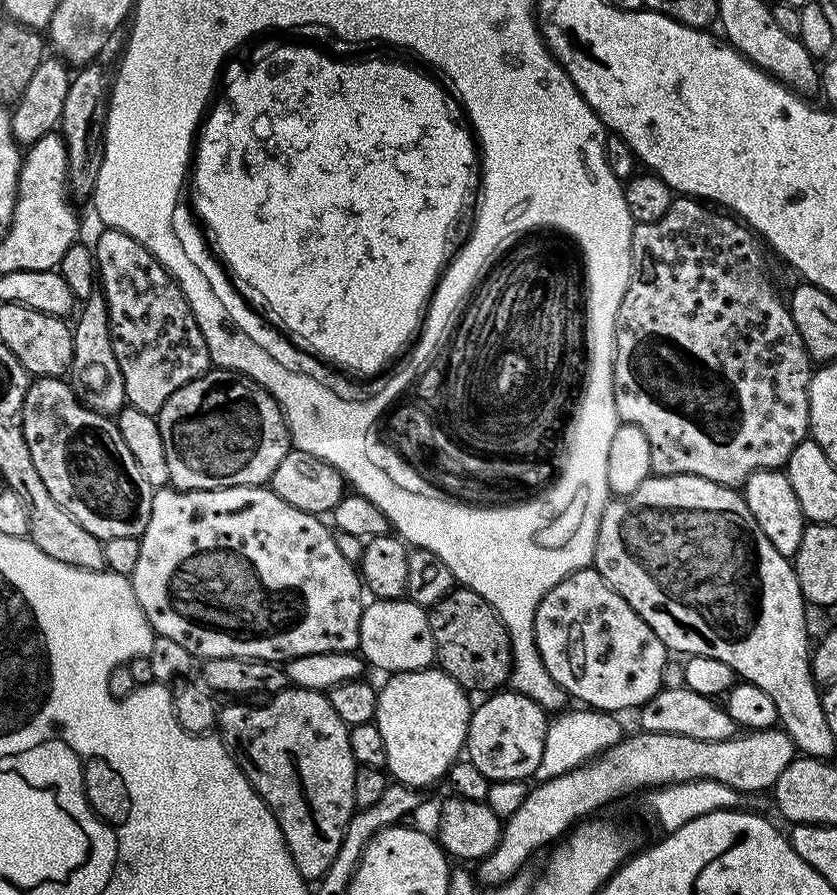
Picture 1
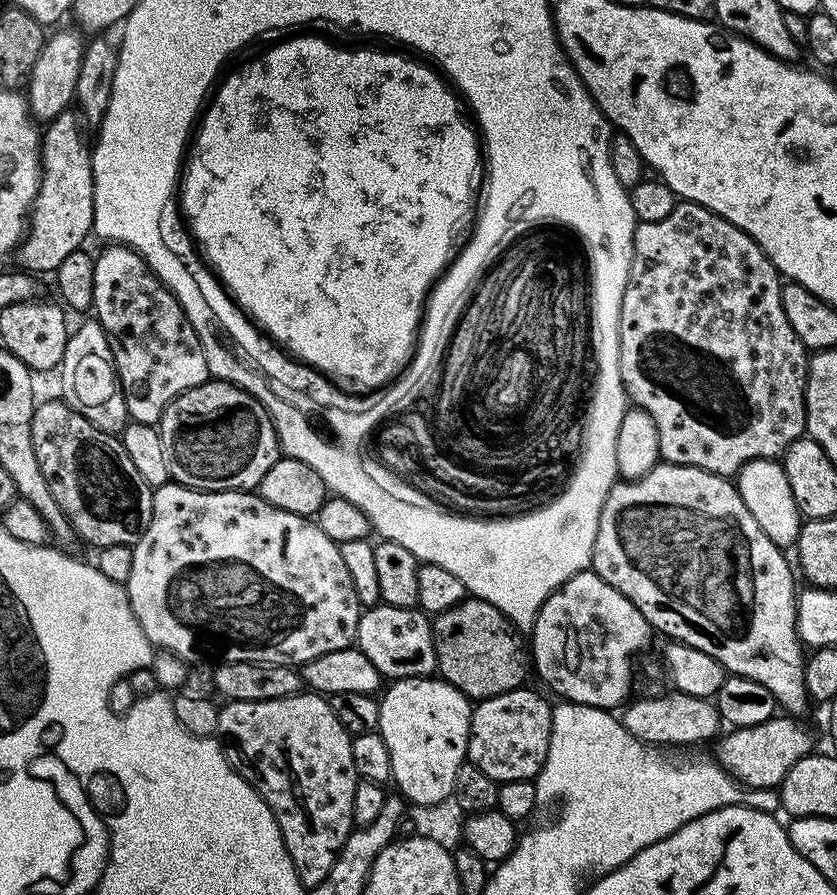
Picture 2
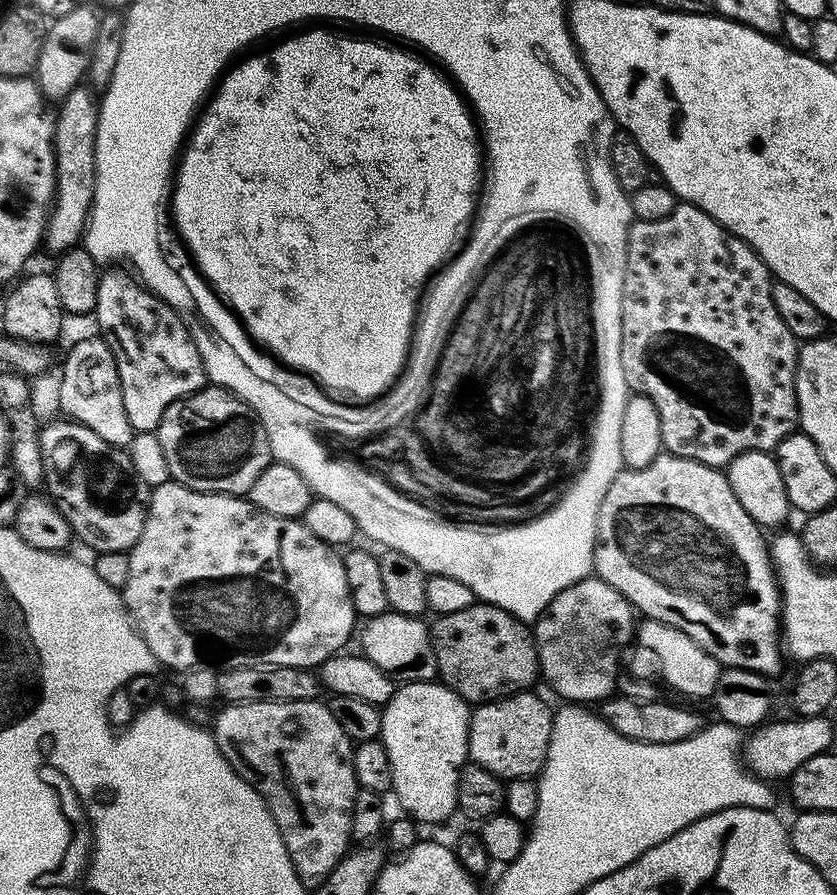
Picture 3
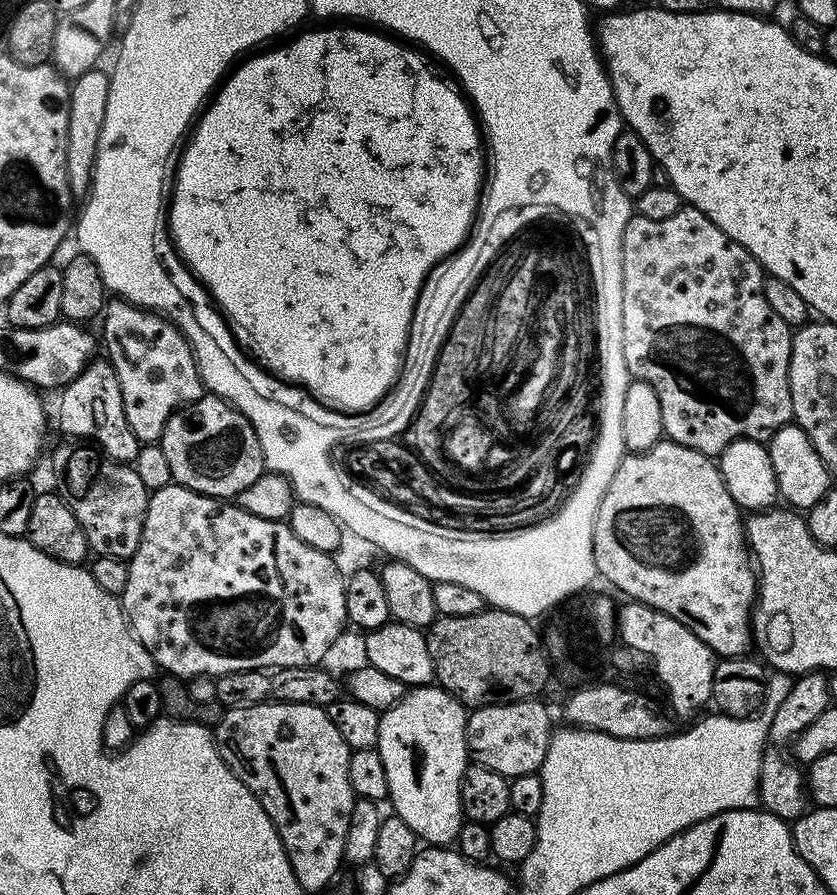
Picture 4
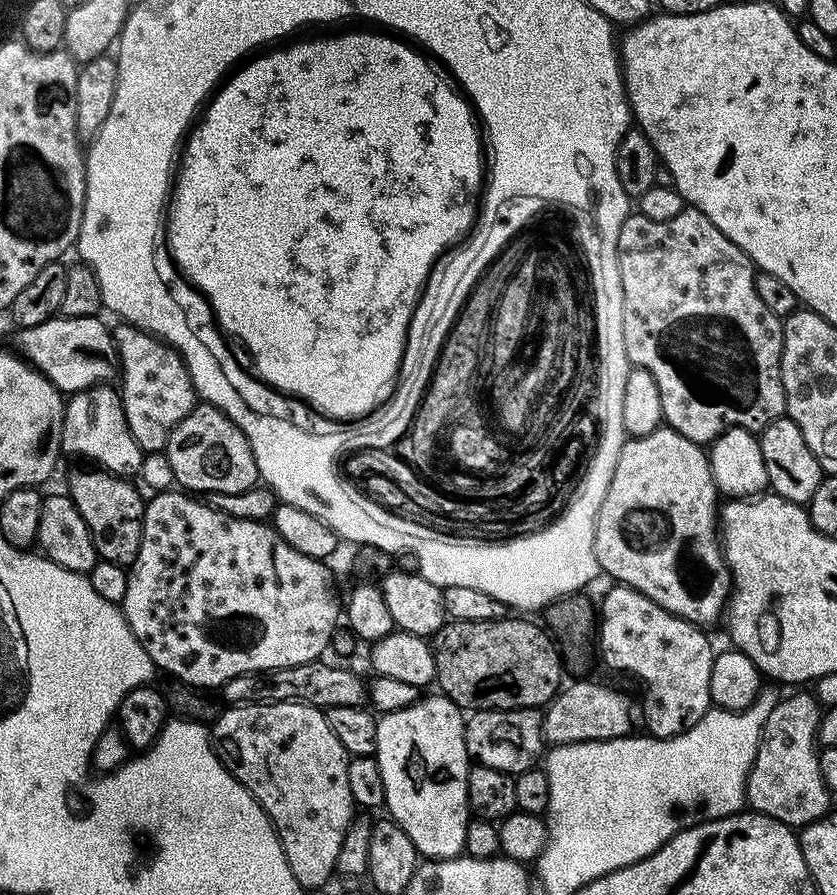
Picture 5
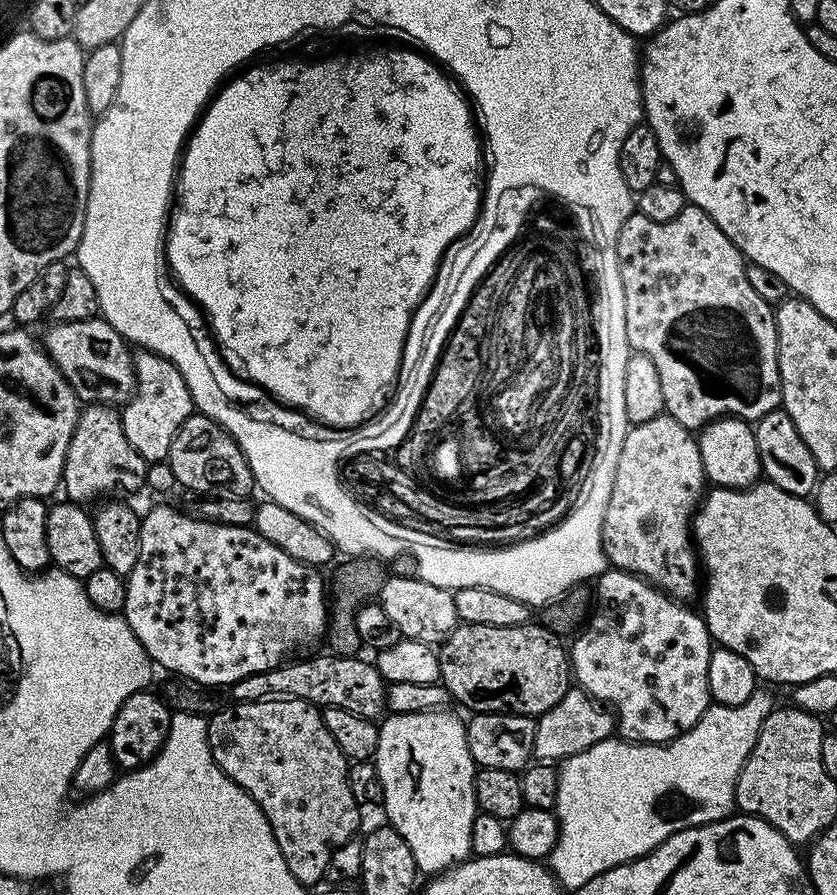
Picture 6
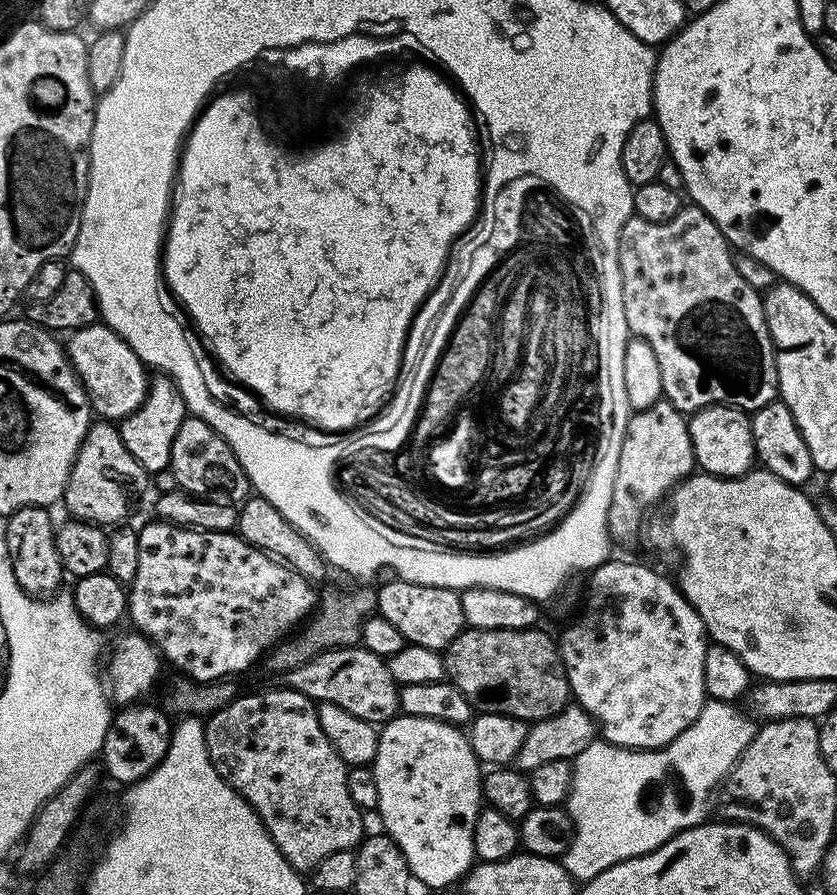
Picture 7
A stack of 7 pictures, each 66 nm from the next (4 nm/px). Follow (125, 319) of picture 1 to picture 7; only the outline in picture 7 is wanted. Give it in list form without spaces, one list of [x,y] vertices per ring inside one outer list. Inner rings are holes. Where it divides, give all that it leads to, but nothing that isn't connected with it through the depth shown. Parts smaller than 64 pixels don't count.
[[[153,375],[149,379],[148,393],[142,406],[125,420],[119,421],[122,442],[126,442],[126,450],[130,450],[134,458],[138,458],[140,465],[149,474],[162,470],[172,463],[174,438],[178,434],[178,426],[182,426],[188,415],[188,408],[176,383],[166,375]]]

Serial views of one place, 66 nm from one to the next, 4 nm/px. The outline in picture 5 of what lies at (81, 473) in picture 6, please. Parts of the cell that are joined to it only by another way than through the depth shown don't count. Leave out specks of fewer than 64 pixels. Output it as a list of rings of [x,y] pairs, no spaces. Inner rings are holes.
[[[100,384],[97,388],[87,388],[73,392],[64,406],[64,425],[60,435],[60,450],[65,457],[81,456],[89,460],[89,465],[110,472],[113,476],[132,478],[137,475],[146,453],[134,442],[130,426],[126,426],[124,402],[115,387]]]

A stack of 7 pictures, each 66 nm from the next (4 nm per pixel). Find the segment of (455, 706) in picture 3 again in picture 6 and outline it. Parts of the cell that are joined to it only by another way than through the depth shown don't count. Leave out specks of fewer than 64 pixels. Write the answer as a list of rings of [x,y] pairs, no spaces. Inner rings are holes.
[[[448,711],[389,715],[383,721],[385,724],[379,725],[378,750],[374,757],[376,769],[382,778],[382,809],[388,815],[387,823],[398,830],[402,838],[406,838],[406,846],[410,846],[410,854],[414,854],[417,869],[427,874],[439,874],[447,868],[455,868],[472,856],[470,826],[474,826],[478,811],[474,794],[478,766],[470,754],[468,729],[463,719],[460,721],[454,713]]]

